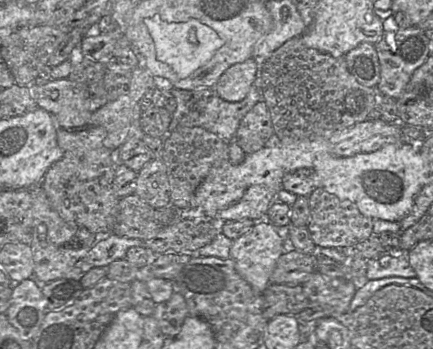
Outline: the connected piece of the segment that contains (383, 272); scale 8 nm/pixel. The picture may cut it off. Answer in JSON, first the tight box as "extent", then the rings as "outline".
{"extent":[366,248,416,280],"outline":[[[392,248],[378,258],[368,259],[366,278],[375,280],[386,277],[416,277],[416,272],[409,264],[408,251]]]}

